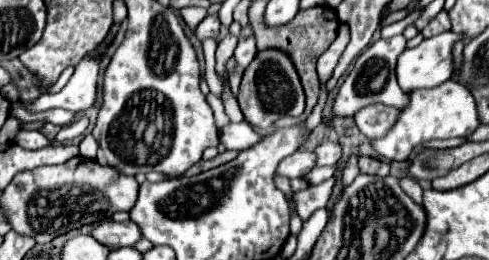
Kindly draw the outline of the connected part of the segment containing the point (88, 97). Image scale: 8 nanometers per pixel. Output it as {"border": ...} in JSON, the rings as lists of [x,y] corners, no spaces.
{"border":[[[87,54],[77,66],[75,74],[67,82],[67,86],[57,94],[46,93],[33,102],[21,101],[33,113],[52,108],[63,108],[71,112],[85,112],[97,100],[97,80],[99,80],[99,54]]]}

